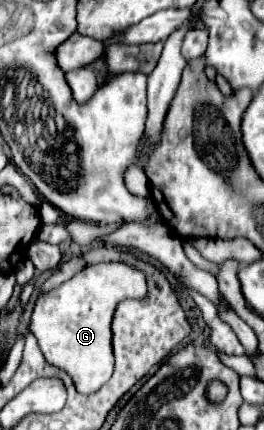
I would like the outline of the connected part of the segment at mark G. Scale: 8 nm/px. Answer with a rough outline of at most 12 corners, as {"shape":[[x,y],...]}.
{"shape":[[92,264],[38,296],[28,330],[92,394],[114,372],[114,306],[148,282]]}

